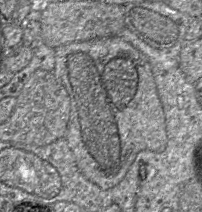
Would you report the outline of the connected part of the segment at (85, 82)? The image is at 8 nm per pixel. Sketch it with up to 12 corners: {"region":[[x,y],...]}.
{"region":[[118,36],[55,49],[65,139],[110,190],[167,146],[146,56]]}

